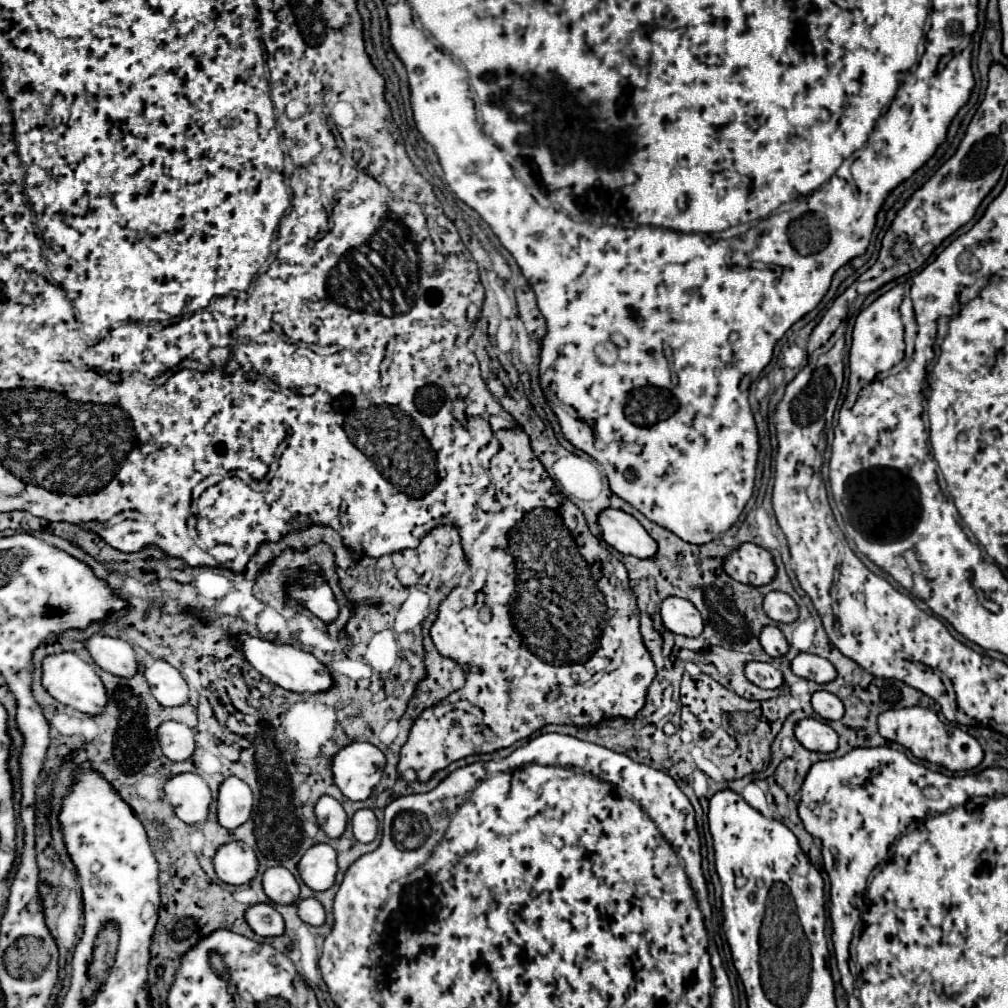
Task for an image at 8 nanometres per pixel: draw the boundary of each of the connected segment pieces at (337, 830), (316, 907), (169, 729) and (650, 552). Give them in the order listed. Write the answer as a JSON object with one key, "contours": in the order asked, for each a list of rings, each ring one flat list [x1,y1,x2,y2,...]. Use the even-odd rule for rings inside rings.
{"contours":[[[321,797,315,805,315,815,319,827,329,835,329,837,341,837,347,827,347,813,343,805,333,799,333,797]],[[305,899,297,903,299,917,309,925,323,925,325,923,325,909,317,899]],[[167,721,159,727,159,745,167,759,187,761,195,751,193,731,177,721]],[[607,509,599,515,599,525,603,529,603,539,607,545,623,555,633,555,639,559,651,559,657,553,655,539,643,529,643,525,629,513]]]}

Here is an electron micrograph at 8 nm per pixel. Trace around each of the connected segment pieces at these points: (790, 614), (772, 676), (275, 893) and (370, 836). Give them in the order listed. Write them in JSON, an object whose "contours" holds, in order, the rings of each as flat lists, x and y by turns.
{"contours":[[[781,591,767,593,763,601,763,609,777,623,793,623,799,617,797,603,787,593]],[[751,661,745,665,745,675,751,683,763,689,777,689,783,685,783,675,779,669,775,669,771,663,759,663]],[[271,867,263,875,267,897,279,905,293,905,299,899,299,883,285,867]],[[359,809,355,815,353,815,353,835,357,841,361,843,371,843,377,835,377,817,371,809]]]}

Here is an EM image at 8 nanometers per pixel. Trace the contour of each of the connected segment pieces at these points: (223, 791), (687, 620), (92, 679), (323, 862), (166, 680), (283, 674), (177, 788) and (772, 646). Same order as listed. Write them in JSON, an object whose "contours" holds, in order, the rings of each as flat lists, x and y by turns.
{"contours":[[[229,777,219,787,217,799,217,821,225,829,235,829,243,825,253,807,253,793,249,785,237,777]],[[669,597,661,605,663,625,685,637,699,637,703,631,703,619,699,617,697,607,681,597]],[[59,653,51,655,43,661,43,687,49,691,51,697,55,697,59,703,69,705,81,713,87,715,101,715,107,705,107,691,95,673,95,669,81,659,77,653]],[[319,843,303,855,297,869,307,887,313,891,327,891,335,883,337,853,331,845]],[[153,661,145,669,147,683,151,687,153,697,163,707,179,707,189,701,189,689,181,673,165,661]],[[241,635,239,647,245,653,247,661,263,677,267,677,271,683,275,683,283,689,289,689,289,691,295,691,295,693,323,693,323,691,333,689,333,685,335,685,331,671,319,659,315,659,311,653,305,653,297,647,263,641,263,639,257,639,257,637,251,637,251,635]],[[181,773,167,781,165,795,175,809,175,815,189,825,207,821,209,805,213,801,209,785,195,773]],[[773,625,765,627,761,631,759,641,761,641,765,653,771,655,771,657,781,657,781,655,785,655,789,651,789,643,787,643,785,635,777,627,773,627]]]}

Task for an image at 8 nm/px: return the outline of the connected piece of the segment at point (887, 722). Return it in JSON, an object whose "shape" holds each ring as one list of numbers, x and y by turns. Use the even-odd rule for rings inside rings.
{"shape":[[909,707,909,709,885,711,883,715,879,715,879,733,885,739,903,745,915,757,947,767,949,771,967,771,983,761,983,749,979,741,955,725,945,725,931,709]]}

